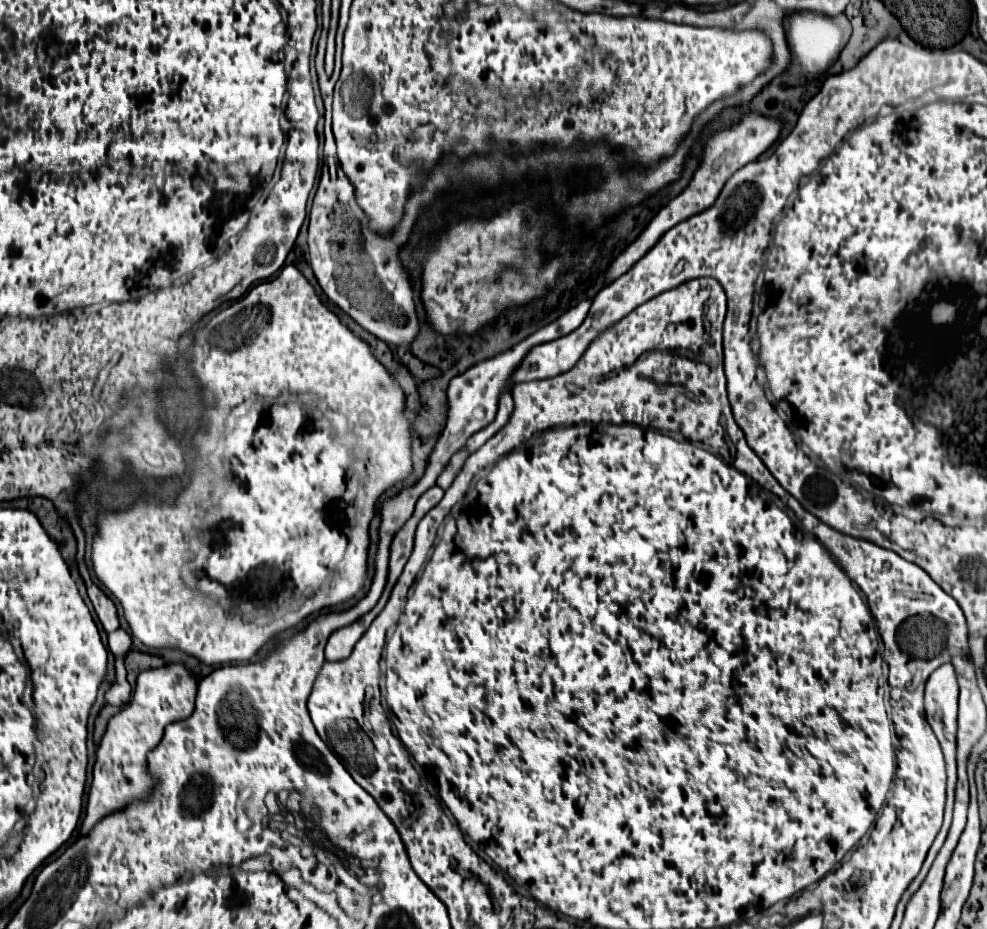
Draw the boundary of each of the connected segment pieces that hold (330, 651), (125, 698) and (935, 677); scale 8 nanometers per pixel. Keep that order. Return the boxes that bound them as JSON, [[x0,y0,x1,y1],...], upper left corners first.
[[325,606,381,662],[105,656,131,706],[925,664,959,822]]

